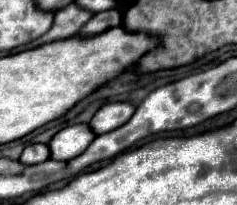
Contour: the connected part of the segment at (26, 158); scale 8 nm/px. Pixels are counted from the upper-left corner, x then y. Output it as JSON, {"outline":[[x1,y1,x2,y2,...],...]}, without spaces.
{"outline":[[30,144,24,148,22,156,20,156,20,162,24,164,38,164,38,162,44,162,50,158,50,150,46,144]]}

